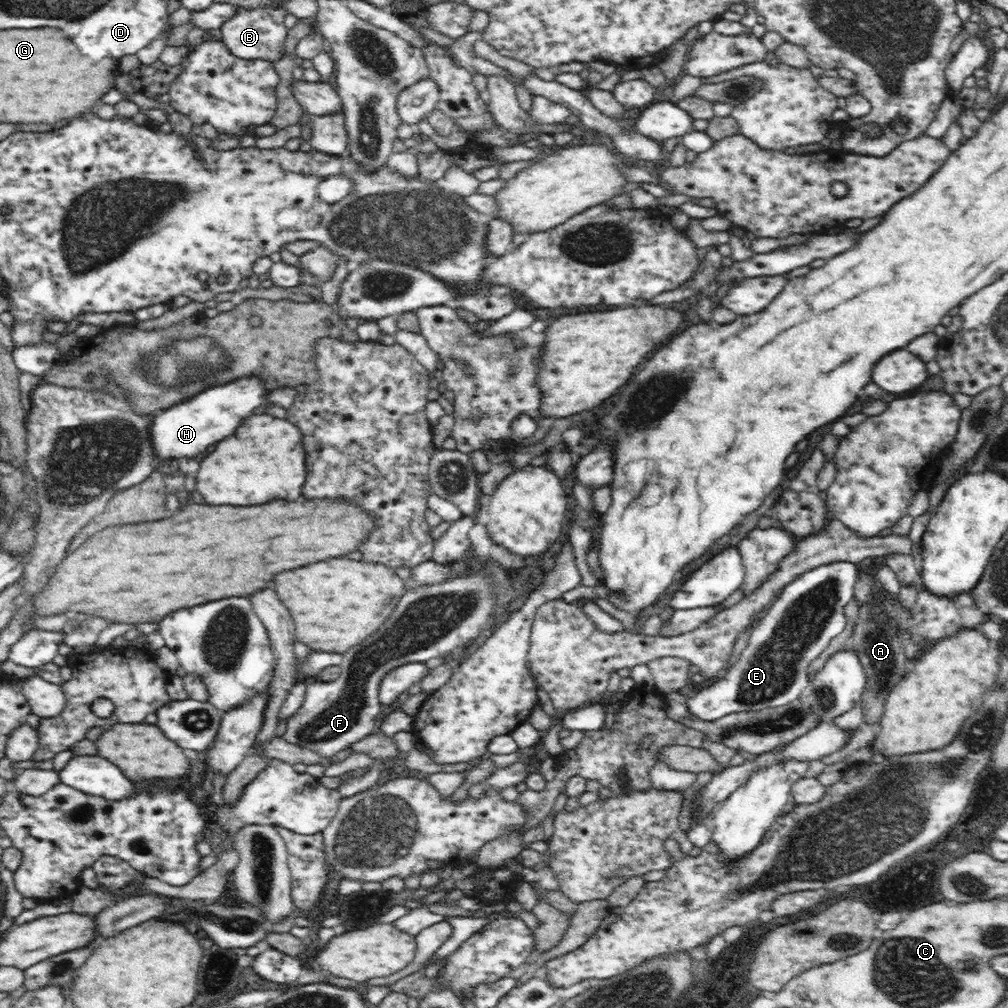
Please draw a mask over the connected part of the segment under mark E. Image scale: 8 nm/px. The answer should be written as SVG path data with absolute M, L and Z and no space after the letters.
M832 562L804 572L781 590L781 594L761 614L760 624L752 631L747 646L738 660L726 670L726 675L708 688L686 699L694 718L712 722L733 712L750 712L764 708L778 708L805 697L811 688L808 666L826 650L830 640L838 636L846 626L844 606L855 596L856 578L859 569L856 563Z

